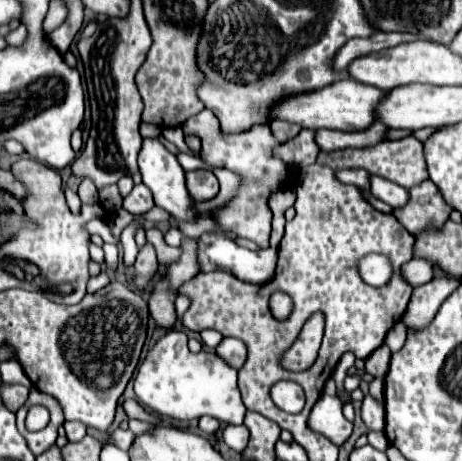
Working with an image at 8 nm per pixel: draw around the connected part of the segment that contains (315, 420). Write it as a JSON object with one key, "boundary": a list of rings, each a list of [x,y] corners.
{"boundary":[[[325,393],[319,397],[315,407],[311,409],[309,425],[311,429],[323,433],[327,439],[335,441],[335,445],[345,443],[353,429],[353,423],[347,421],[343,415],[341,399],[325,395]]]}

